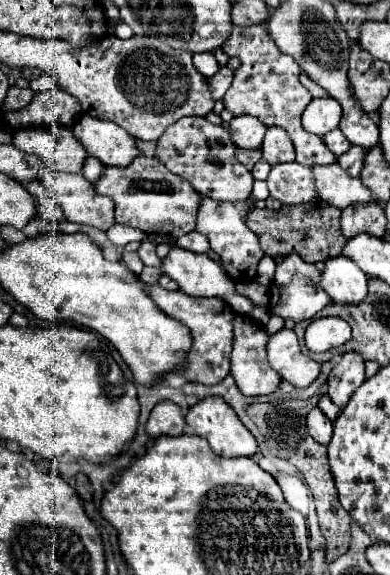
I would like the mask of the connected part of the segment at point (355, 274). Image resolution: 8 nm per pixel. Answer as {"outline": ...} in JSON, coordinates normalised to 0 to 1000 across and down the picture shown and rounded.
{"outline":[[[859,445],[833,452],[823,497],[854,525],[915,529],[941,511],[941,477],[895,449]]]}

